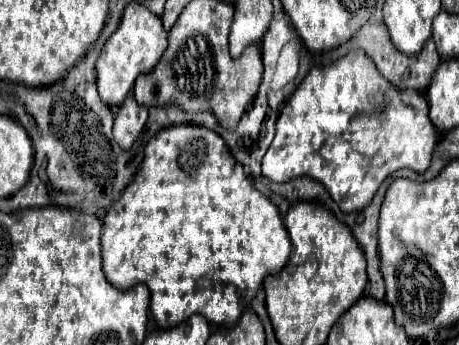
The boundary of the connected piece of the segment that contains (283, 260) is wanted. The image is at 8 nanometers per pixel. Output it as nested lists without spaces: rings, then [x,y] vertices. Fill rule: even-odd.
[[[175,124],[175,126],[169,126],[169,128],[163,128],[159,130],[145,146],[145,156],[143,156],[143,162],[135,174],[135,180],[123,190],[119,202],[115,202],[105,218],[103,218],[103,236],[101,236],[101,244],[103,244],[103,272],[107,276],[107,280],[119,288],[119,290],[127,290],[139,282],[147,284],[149,292],[151,292],[151,312],[157,320],[157,324],[161,328],[173,328],[177,326],[181,320],[185,320],[189,316],[187,308],[189,308],[189,302],[193,302],[195,296],[199,296],[201,292],[211,298],[213,294],[207,290],[207,284],[209,282],[219,282],[221,284],[221,292],[223,294],[217,294],[217,296],[223,296],[225,300],[229,300],[231,304],[231,314],[233,314],[233,320],[235,320],[235,308],[237,308],[237,314],[243,312],[249,302],[253,300],[253,296],[257,294],[259,286],[263,284],[265,276],[269,274],[275,274],[283,268],[283,264],[287,264],[289,260],[289,252],[291,252],[291,242],[289,242],[289,236],[287,236],[287,228],[283,224],[283,218],[277,210],[277,206],[267,198],[263,196],[257,188],[253,188],[249,176],[245,174],[243,166],[233,158],[233,154],[229,152],[229,148],[225,146],[223,138],[213,132],[213,130],[207,130],[205,126],[199,126],[199,124]]]

